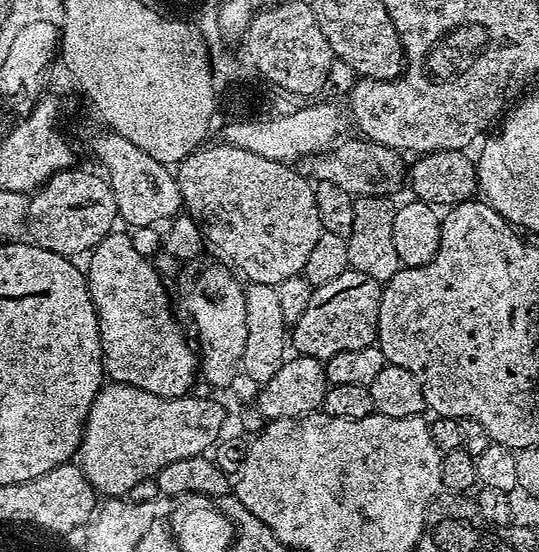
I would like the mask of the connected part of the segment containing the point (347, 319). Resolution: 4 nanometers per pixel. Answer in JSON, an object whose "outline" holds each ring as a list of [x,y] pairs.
{"outline":[[[351,270],[338,274],[334,282],[312,289],[310,306],[306,306],[302,318],[290,328],[290,344],[302,356],[313,356],[321,362],[342,350],[362,350],[377,343],[378,310],[380,309],[381,281],[361,272]]]}

